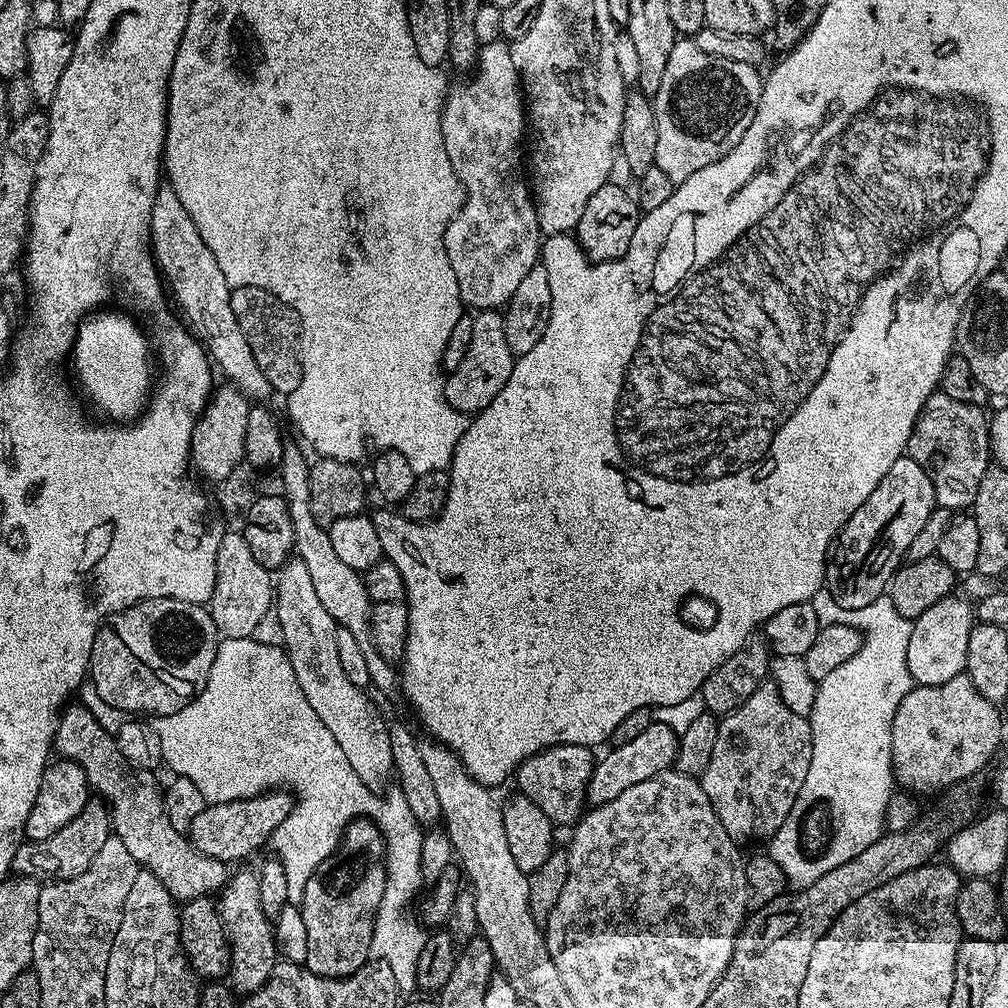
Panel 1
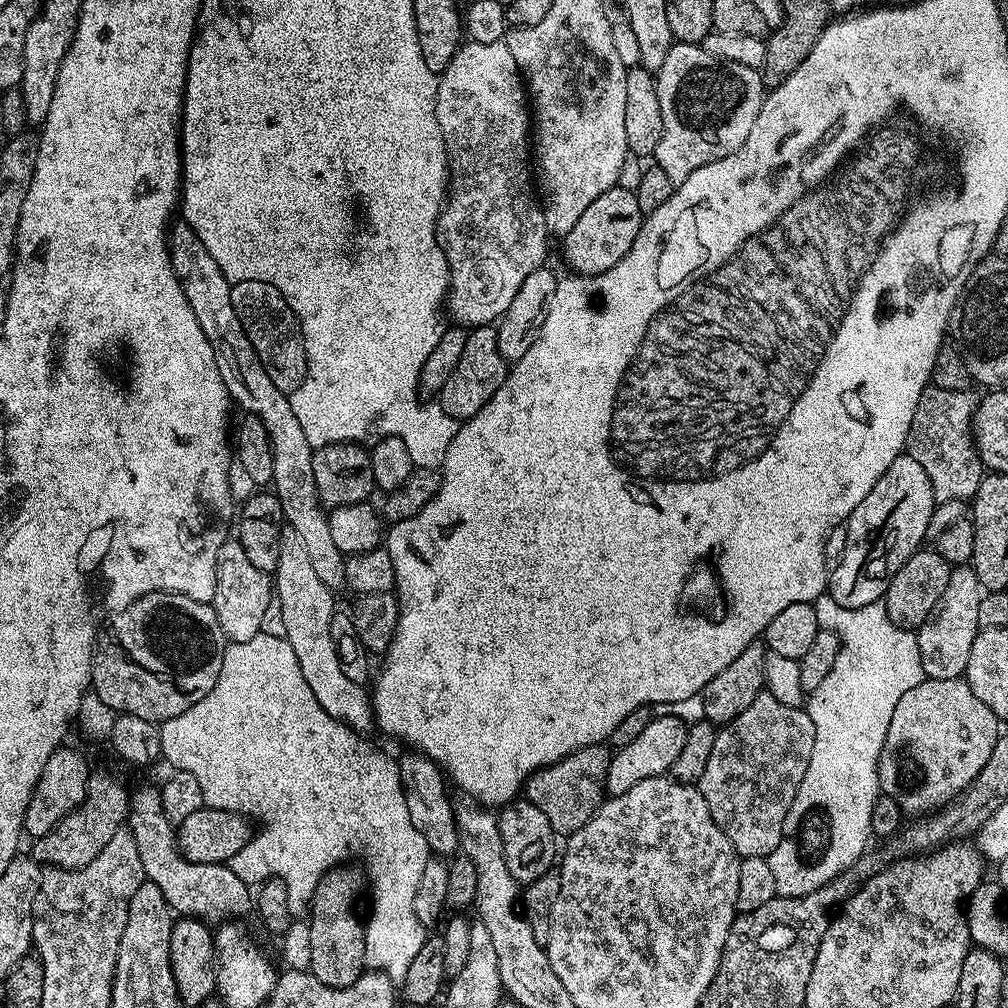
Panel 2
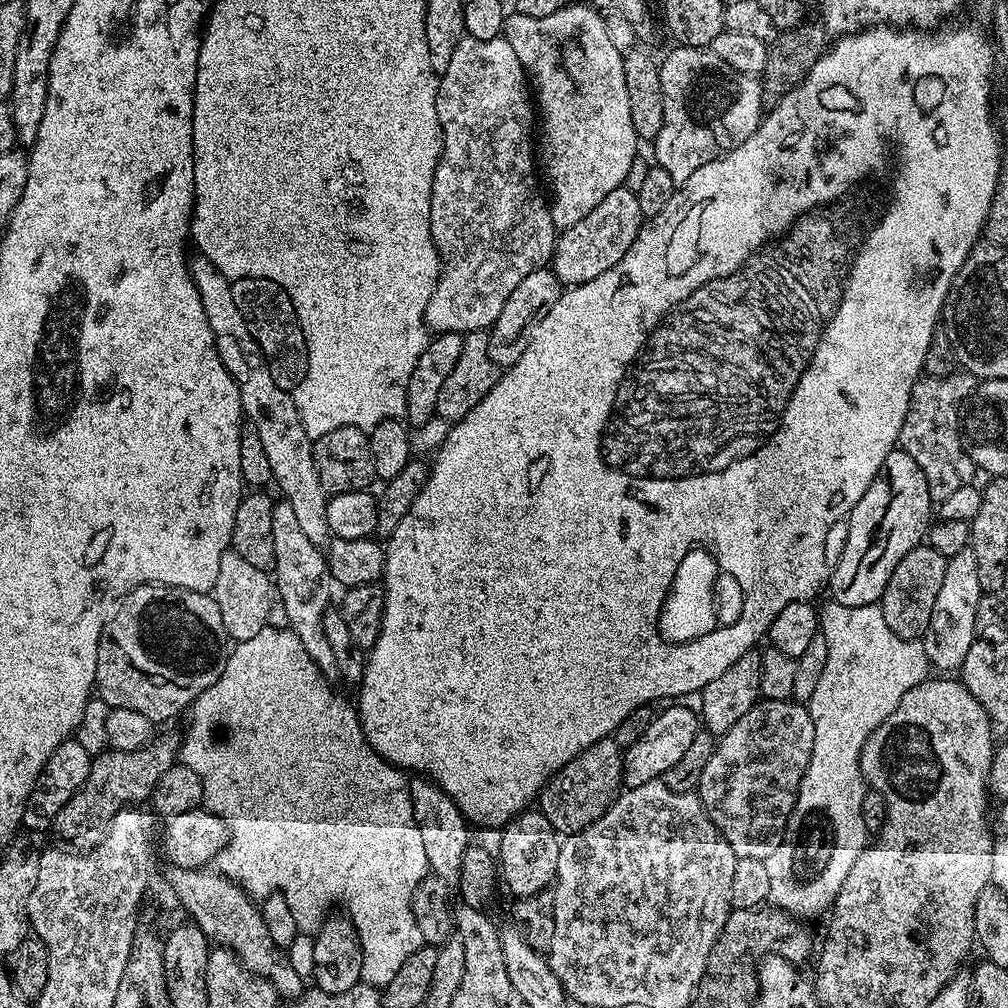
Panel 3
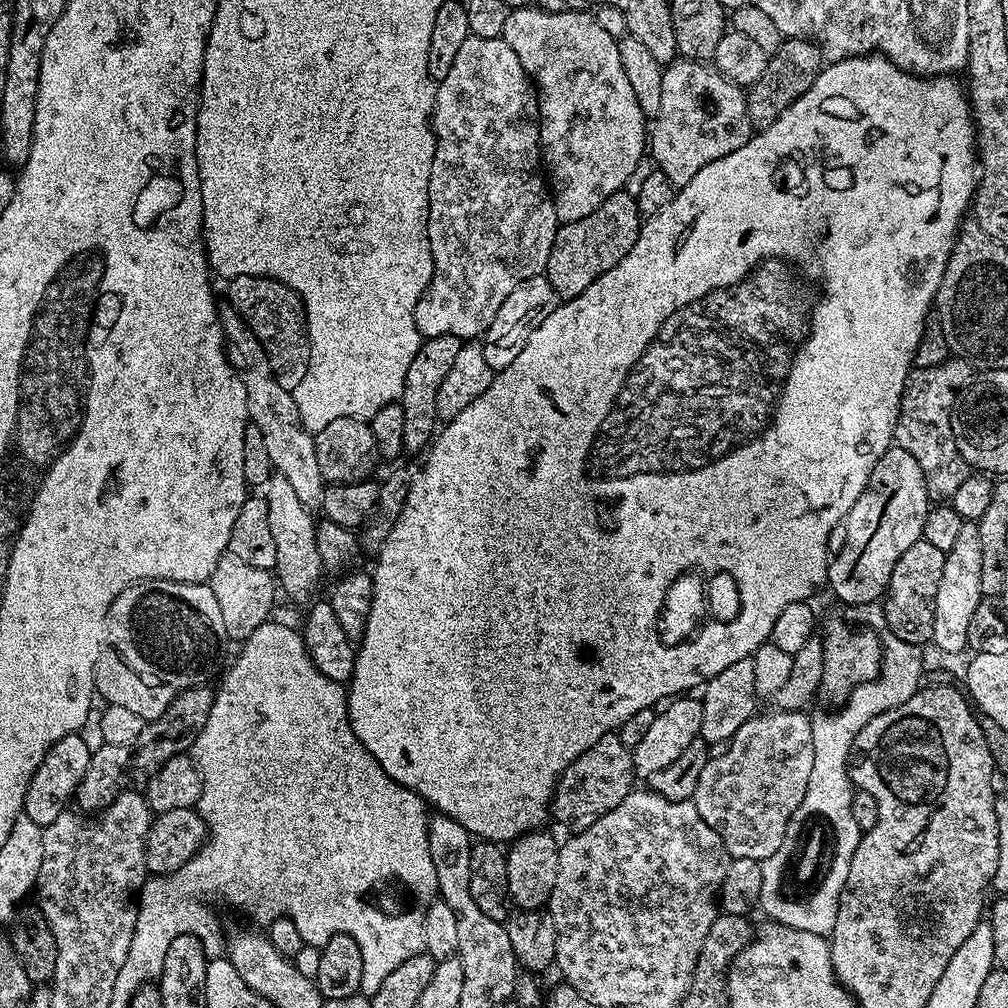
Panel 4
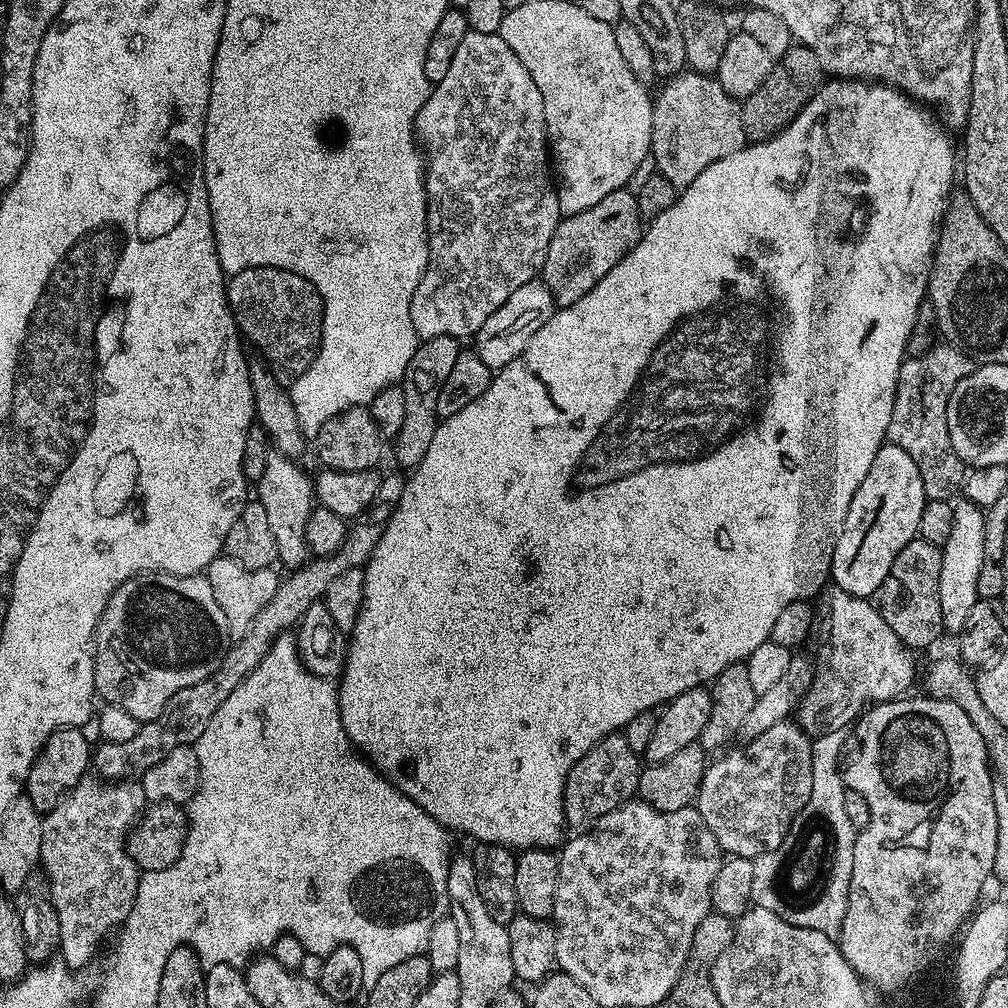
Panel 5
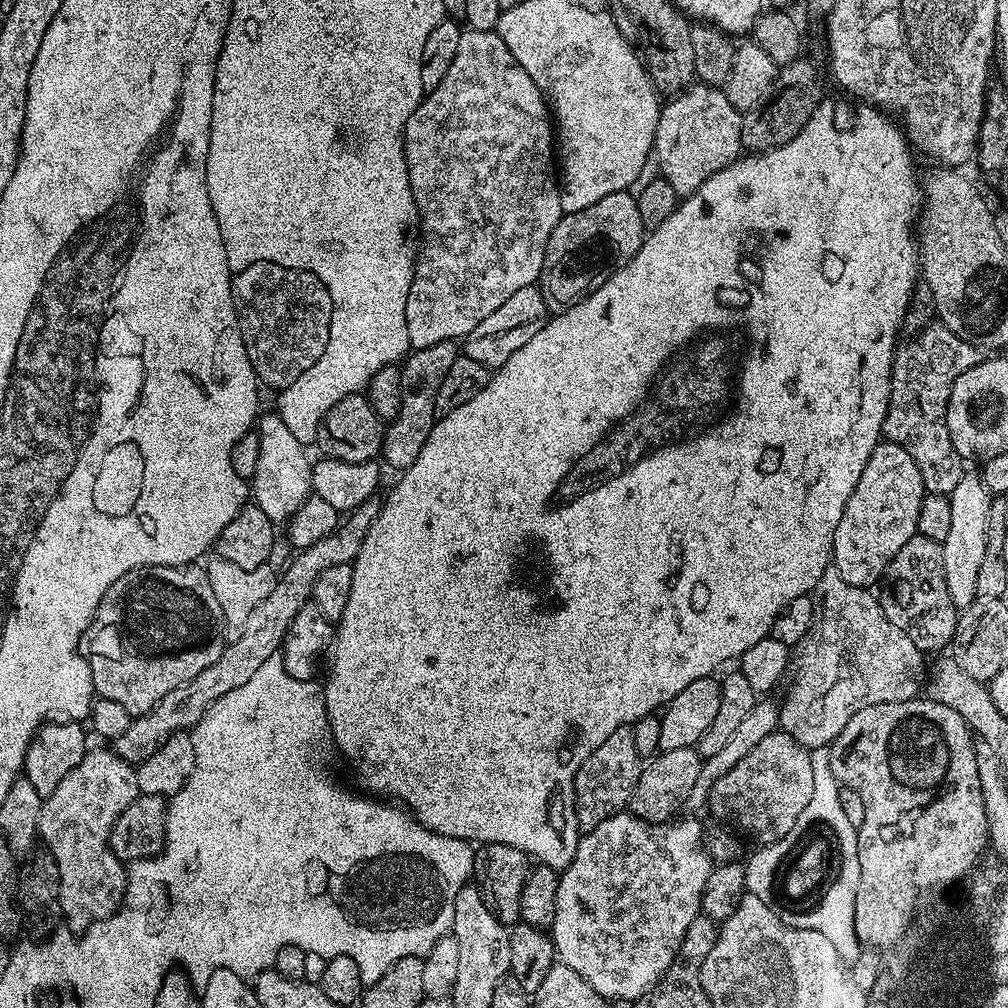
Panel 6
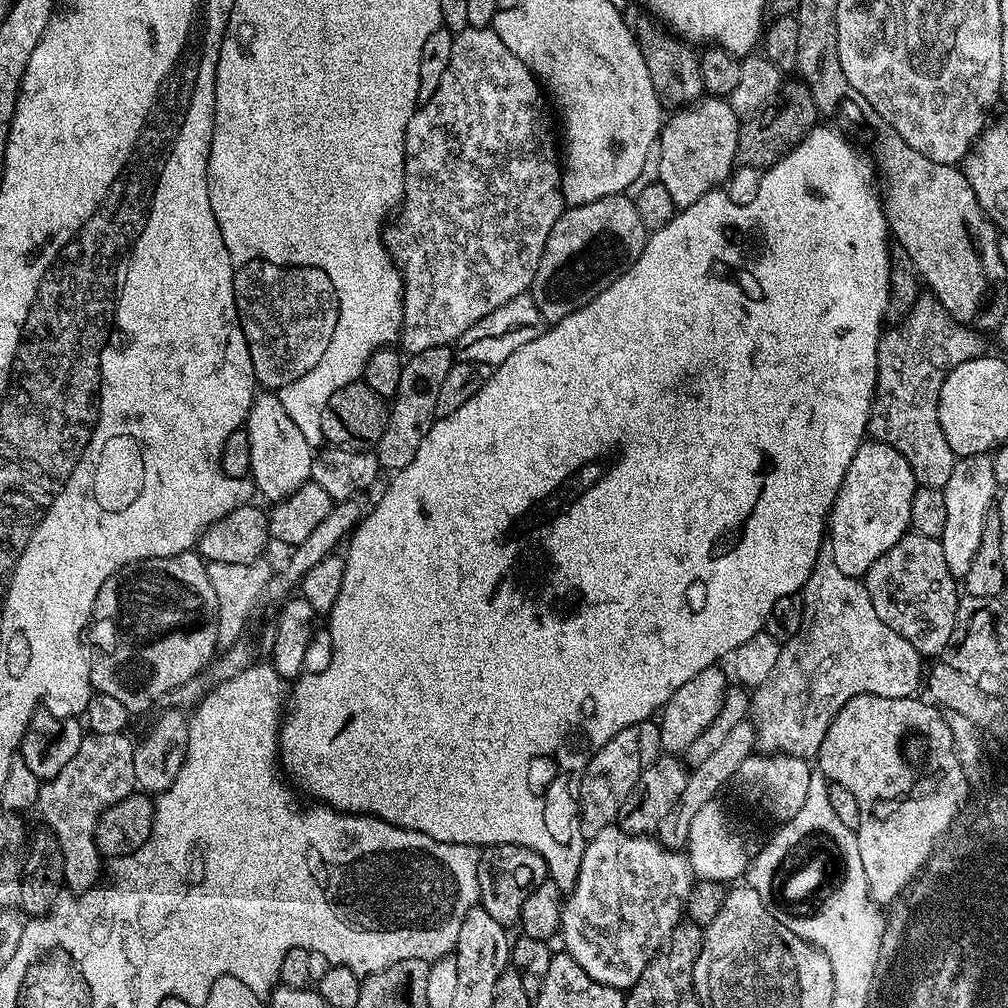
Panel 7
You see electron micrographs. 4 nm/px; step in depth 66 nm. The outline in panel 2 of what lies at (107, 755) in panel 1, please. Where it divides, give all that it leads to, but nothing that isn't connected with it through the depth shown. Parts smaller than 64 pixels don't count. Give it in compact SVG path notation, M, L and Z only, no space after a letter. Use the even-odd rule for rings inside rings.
M142 786L132 792L129 799L127 818L129 831L138 846L138 858L142 858L142 870L147 883L158 886L162 890L165 902L173 913L181 917L195 916L209 926L219 926L225 922L244 918L254 908L254 892L238 874L227 864L199 864L189 862L180 852L176 842L177 829L166 818L162 810L159 789Z

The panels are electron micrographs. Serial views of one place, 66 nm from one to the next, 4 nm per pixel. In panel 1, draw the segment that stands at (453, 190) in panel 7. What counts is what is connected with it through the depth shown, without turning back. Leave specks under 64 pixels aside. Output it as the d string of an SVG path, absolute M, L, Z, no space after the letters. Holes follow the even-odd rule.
M503 39L480 45L472 74L469 80L447 89L440 115L446 158L464 187L464 204L444 231L444 249L450 258L450 266L454 266L454 278L458 278L461 301L467 307L469 304L472 310L500 310L507 305L514 290L518 290L522 278L537 267L542 256L538 214L530 195L526 168L524 172L520 165L520 143L524 140L524 132L526 136L526 97L514 66L512 49Z

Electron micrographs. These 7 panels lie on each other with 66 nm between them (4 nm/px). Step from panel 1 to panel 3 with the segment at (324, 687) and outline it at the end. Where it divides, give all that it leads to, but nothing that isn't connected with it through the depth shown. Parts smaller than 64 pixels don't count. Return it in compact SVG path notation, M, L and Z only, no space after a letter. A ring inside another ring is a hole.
M283 502L273 503L274 510L274 592L278 597L278 604L284 607L284 616L287 627L302 642L306 654L320 668L321 672L328 674L336 667L334 652L326 642L322 630L322 618L329 611L328 599L332 596L334 581L328 573L328 562L325 555L317 545L306 538L306 534L298 526L294 509Z

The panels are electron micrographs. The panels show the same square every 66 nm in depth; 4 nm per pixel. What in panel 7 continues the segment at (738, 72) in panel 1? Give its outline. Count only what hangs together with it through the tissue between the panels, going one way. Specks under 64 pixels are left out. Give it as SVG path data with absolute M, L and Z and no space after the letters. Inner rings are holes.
M701 98L673 111L669 116L672 117L663 121L658 141L658 182L666 186L677 209L688 208L707 192L719 189L723 185L720 183L731 174L736 164L742 120L724 98Z

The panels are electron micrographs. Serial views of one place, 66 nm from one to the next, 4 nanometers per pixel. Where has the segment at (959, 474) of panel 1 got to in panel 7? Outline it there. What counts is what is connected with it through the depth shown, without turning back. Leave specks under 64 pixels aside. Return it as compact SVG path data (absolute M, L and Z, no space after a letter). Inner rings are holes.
M931 294L921 295L908 315L897 324L900 324L897 328L889 327L880 337L876 359L876 398L872 401L872 412L868 416L867 435L879 444L898 450L898 454L910 462L910 470L919 487L944 489L946 482L950 482L950 474L954 474L958 458L950 450L946 434L942 434L942 426L938 422L938 398L942 394L942 382L946 382L954 366L962 366L962 362L985 355L989 351L984 341L987 339L975 328L956 323L956 319Z

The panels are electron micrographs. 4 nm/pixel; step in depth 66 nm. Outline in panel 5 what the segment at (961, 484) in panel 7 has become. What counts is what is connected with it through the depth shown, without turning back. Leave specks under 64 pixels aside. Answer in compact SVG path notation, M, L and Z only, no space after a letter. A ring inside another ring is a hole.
M957 499L952 509L954 527L950 530L950 538L946 538L942 545L942 574L938 574L938 600L942 602L944 632L958 634L966 626L966 618L970 618L970 610L978 599L978 574L982 574L986 526L985 509L972 504L968 499Z

